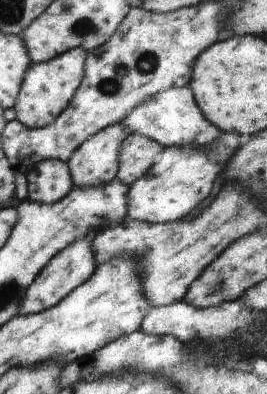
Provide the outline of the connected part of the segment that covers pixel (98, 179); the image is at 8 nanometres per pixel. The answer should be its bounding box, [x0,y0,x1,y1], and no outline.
[67,123,128,187]

